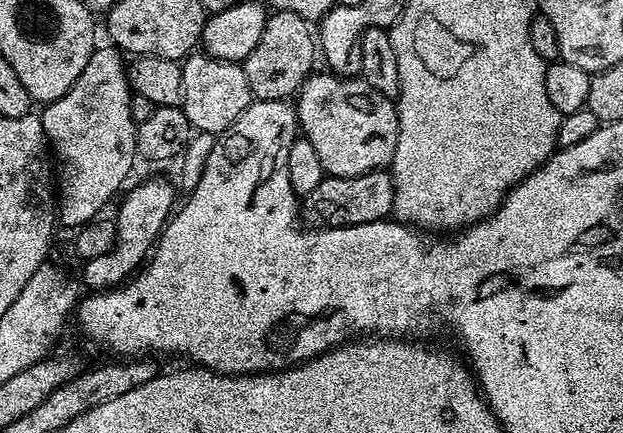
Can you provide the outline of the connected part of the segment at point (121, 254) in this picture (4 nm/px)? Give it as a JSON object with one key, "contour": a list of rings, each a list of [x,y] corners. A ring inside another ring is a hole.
{"contour":[[[150,178],[127,194],[118,210],[118,216],[116,215],[114,247],[98,259],[88,259],[81,263],[81,281],[86,281],[91,291],[108,290],[112,286],[122,285],[128,276],[133,275],[147,261],[152,247],[158,241],[158,235],[162,233],[163,226],[175,209],[174,192],[176,193],[176,186],[173,181],[170,183],[162,178]]]}

